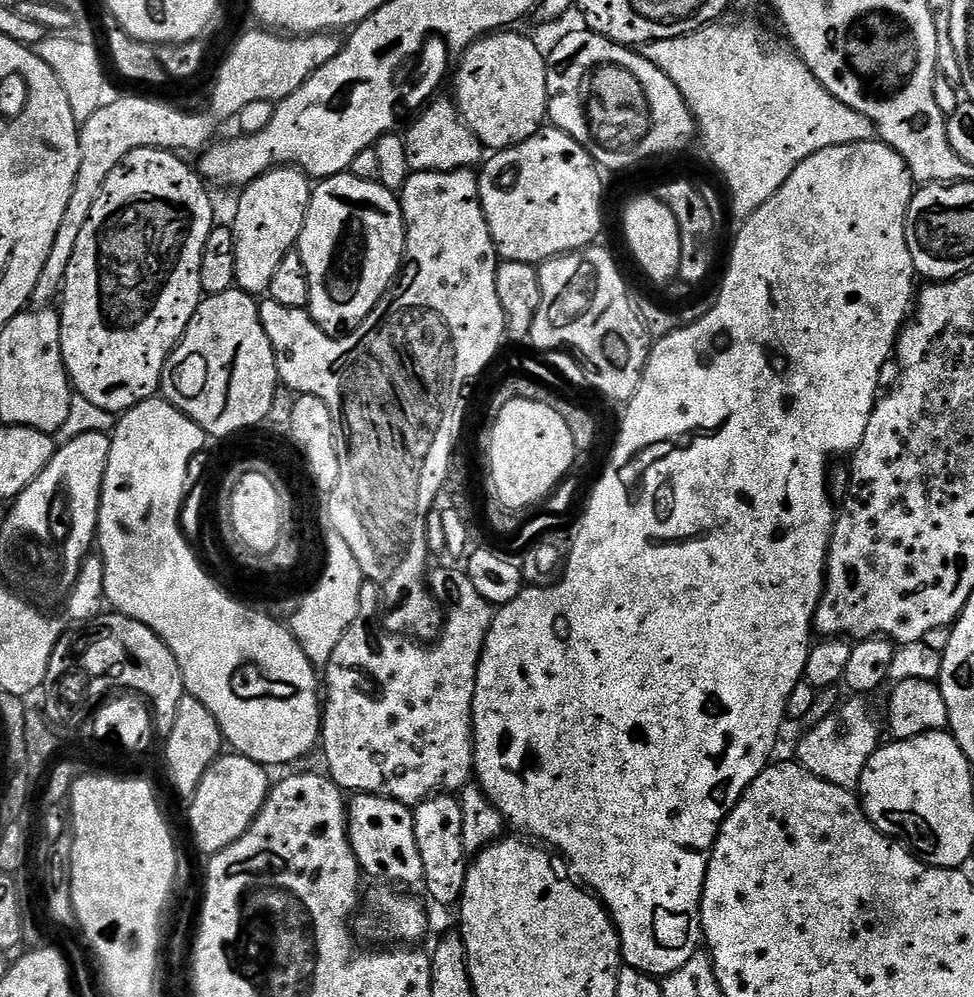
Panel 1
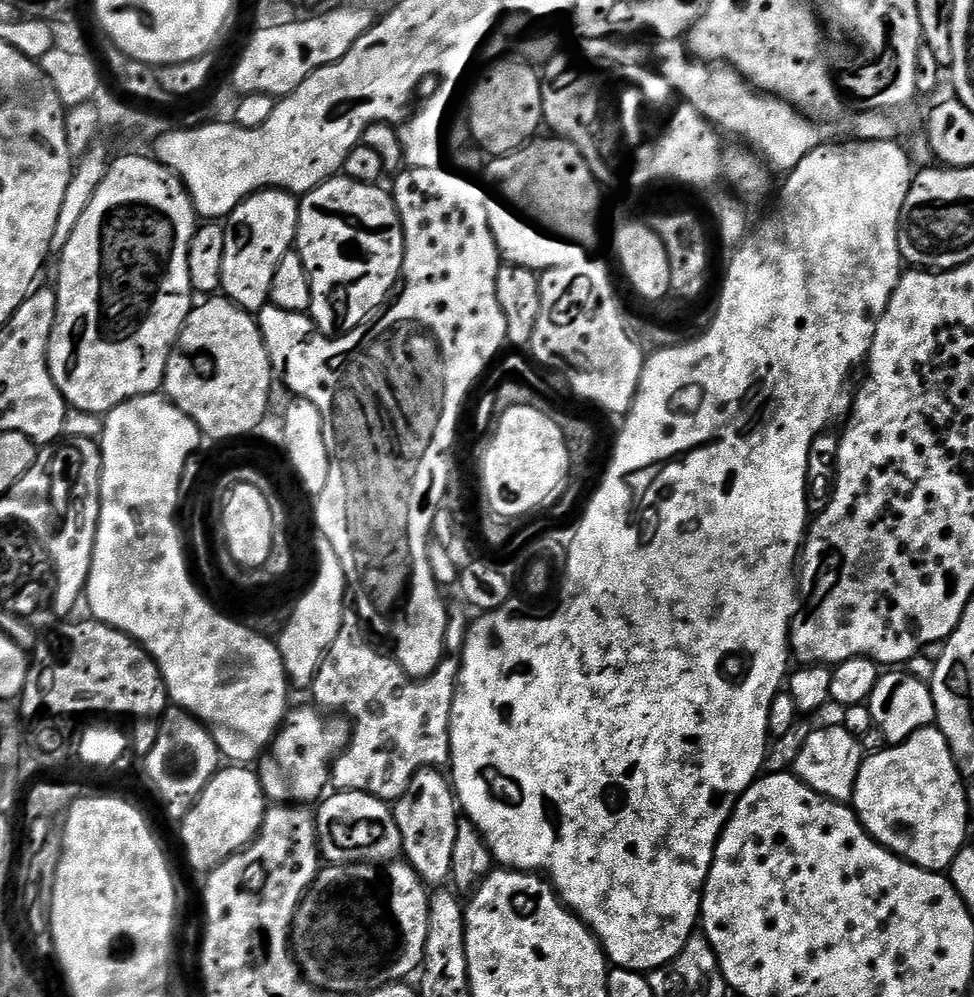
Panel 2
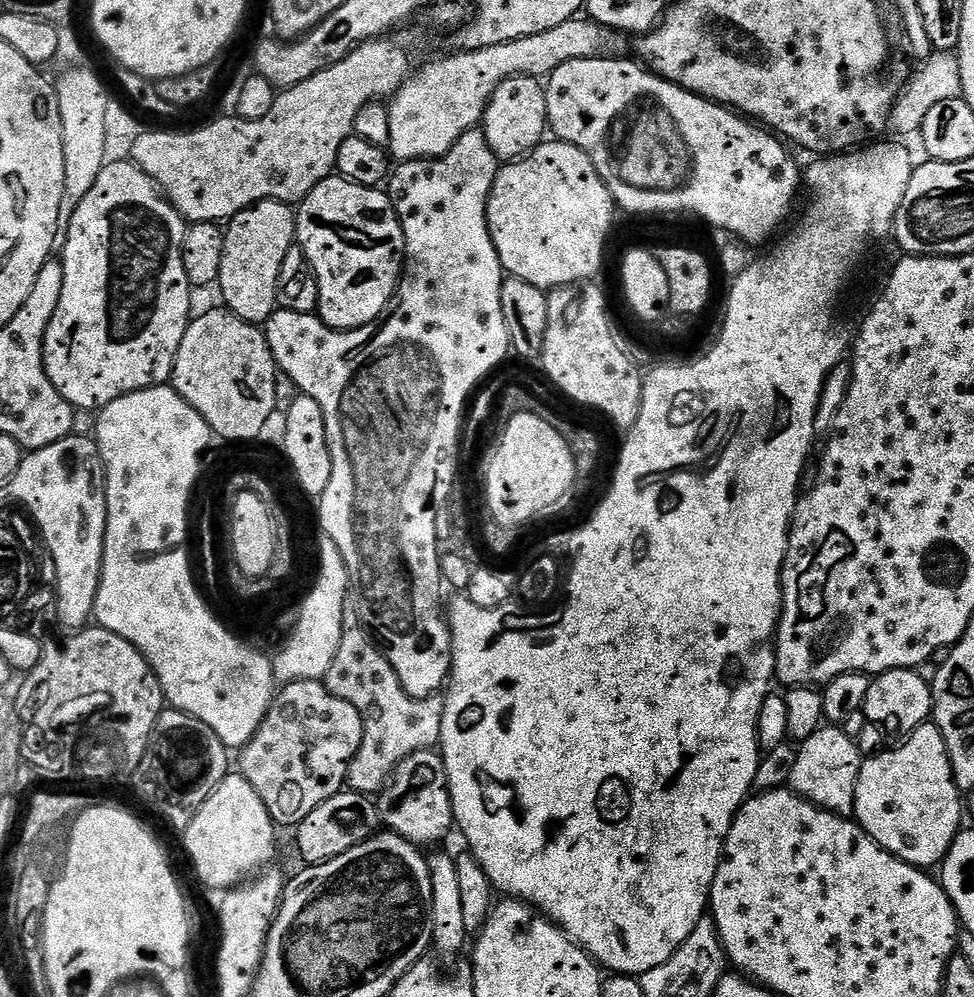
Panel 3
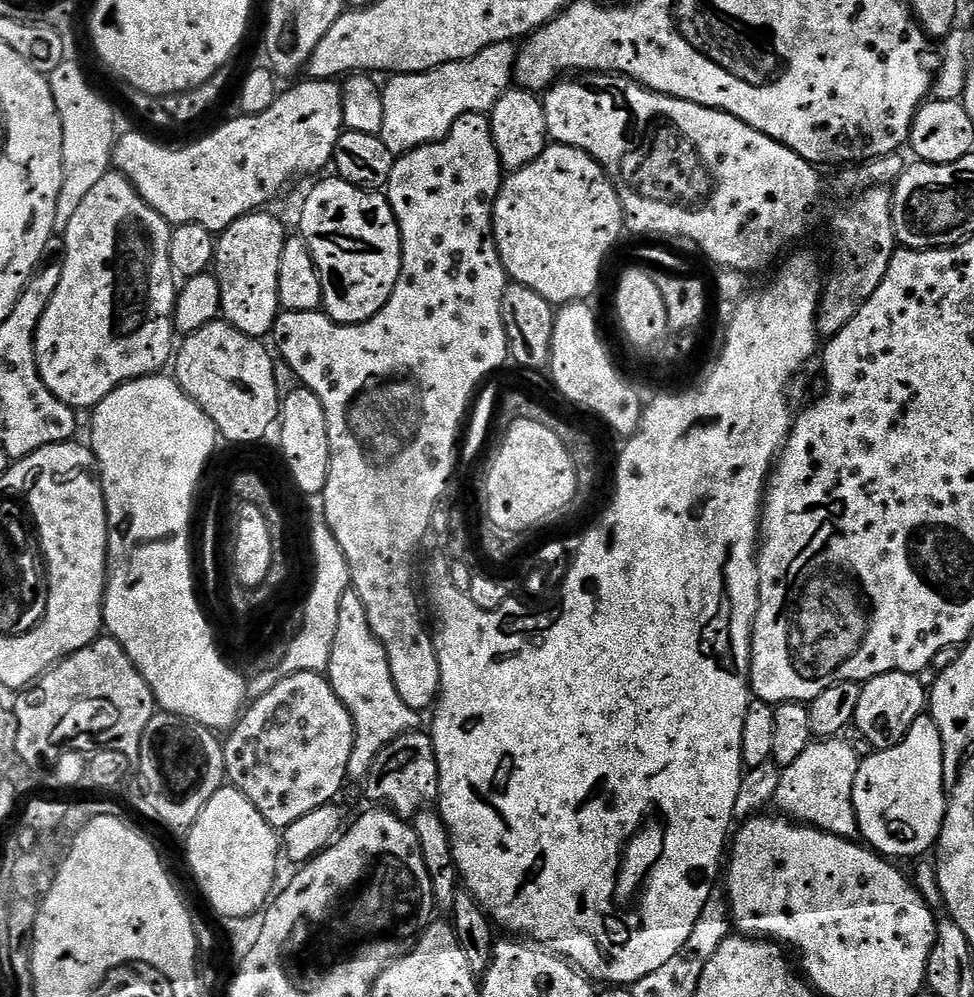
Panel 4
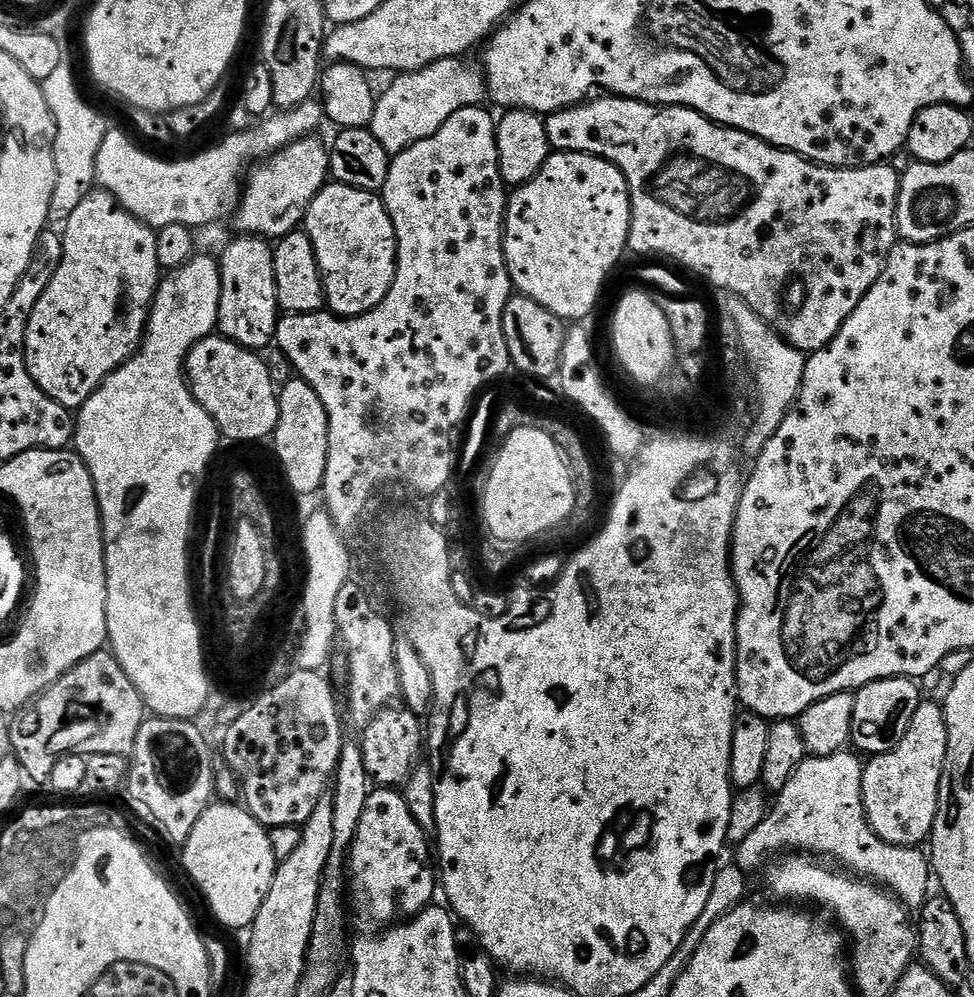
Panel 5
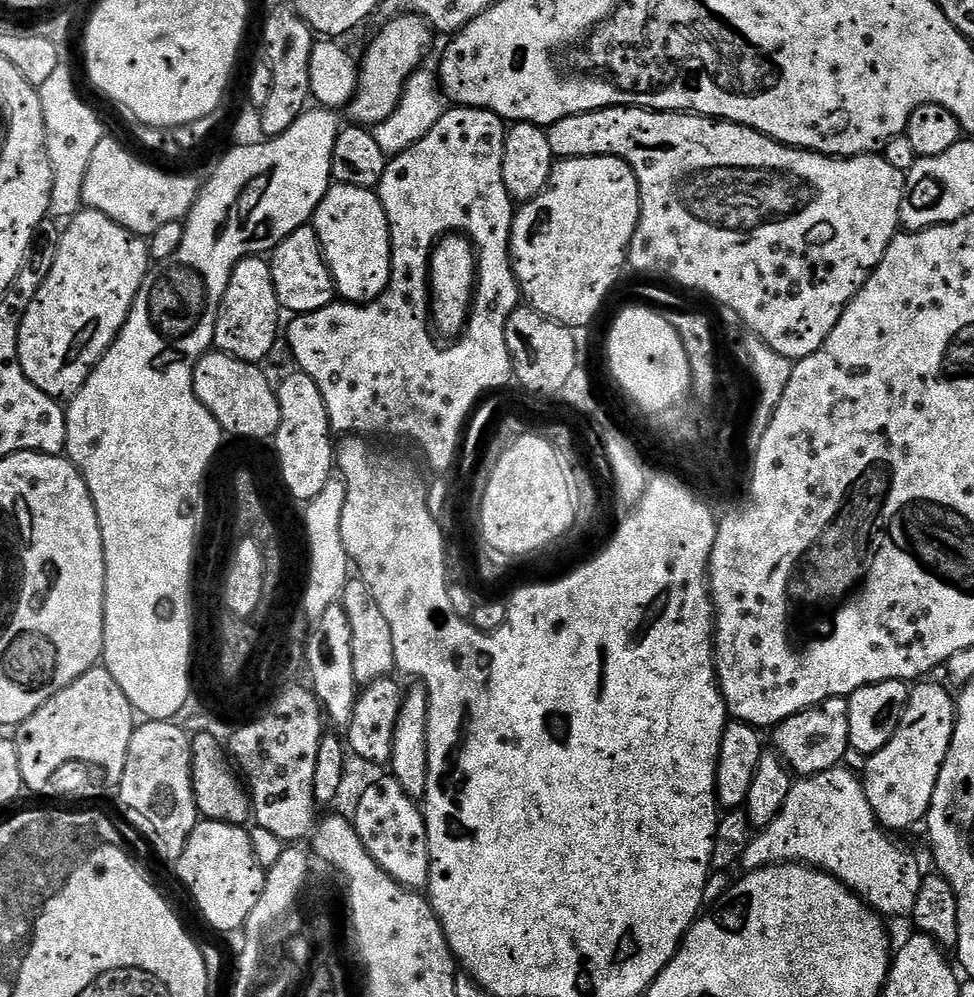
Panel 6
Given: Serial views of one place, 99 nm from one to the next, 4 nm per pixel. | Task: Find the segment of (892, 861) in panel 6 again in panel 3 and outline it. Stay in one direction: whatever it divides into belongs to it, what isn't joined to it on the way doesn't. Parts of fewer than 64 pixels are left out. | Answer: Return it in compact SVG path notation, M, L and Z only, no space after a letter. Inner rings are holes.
M821 726L795 749L796 761L787 783L791 791L837 816L851 817L856 807L856 787L862 763L860 748L840 726Z

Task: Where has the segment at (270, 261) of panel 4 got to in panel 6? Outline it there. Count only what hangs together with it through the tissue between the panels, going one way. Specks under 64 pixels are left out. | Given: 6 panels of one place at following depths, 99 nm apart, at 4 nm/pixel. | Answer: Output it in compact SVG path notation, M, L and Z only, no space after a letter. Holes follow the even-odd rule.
M263 255L247 256L238 262L230 274L226 294L220 303L214 326L214 344L217 349L251 364L267 361L270 346L281 335L282 309L274 290L271 263Z

